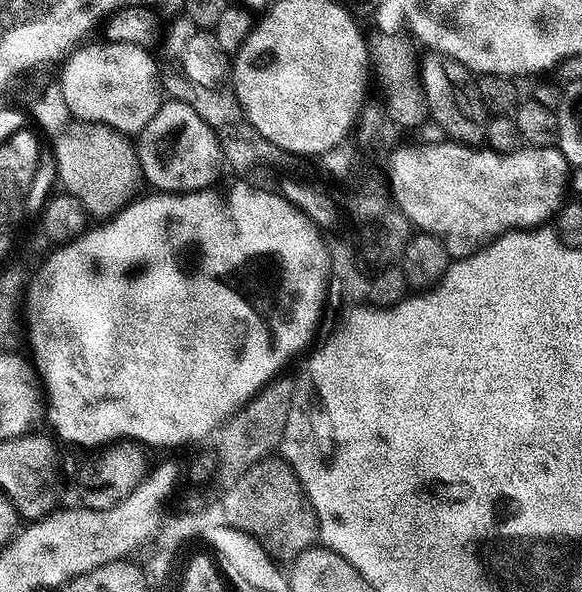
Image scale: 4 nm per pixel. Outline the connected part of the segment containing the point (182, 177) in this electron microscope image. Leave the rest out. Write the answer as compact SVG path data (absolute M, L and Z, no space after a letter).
M173 99L163 100L156 115L148 119L142 132L137 134L136 148L145 184L164 193L197 193L200 189L209 189L224 170L220 143L212 127L188 103Z

